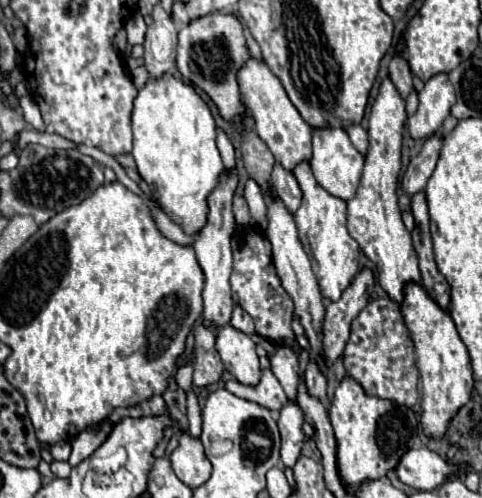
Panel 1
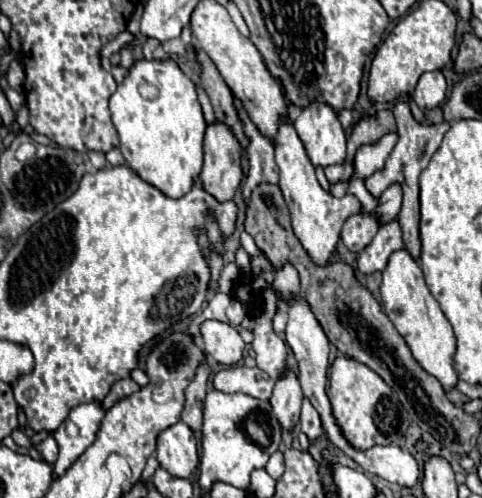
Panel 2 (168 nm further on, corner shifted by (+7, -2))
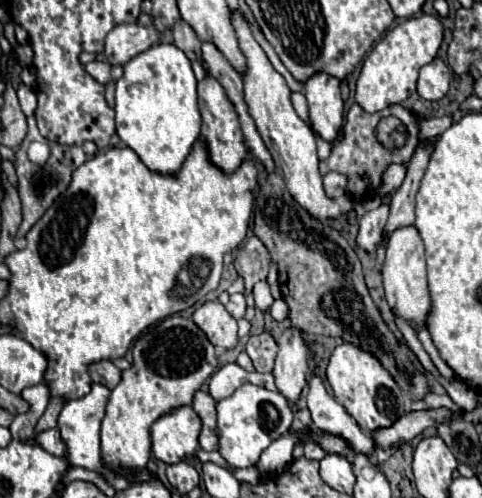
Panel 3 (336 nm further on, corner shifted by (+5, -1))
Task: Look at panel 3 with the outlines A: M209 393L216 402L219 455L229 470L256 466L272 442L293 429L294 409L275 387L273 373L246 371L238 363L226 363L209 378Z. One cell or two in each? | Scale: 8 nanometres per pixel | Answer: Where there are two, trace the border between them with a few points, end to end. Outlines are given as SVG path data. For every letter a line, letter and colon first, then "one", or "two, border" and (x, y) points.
A: two, border (275, 390), (270, 390), (251, 382), (245, 382), (217, 402)

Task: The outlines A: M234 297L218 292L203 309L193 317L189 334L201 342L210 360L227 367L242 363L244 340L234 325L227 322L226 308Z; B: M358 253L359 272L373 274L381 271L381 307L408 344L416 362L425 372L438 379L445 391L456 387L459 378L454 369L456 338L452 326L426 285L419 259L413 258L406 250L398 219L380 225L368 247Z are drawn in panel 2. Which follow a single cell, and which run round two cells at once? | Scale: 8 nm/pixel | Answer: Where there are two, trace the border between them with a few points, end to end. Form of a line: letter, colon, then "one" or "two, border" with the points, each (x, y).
A: two, border (226, 321), (206, 319), (199, 326), (201, 341)
B: two, border (405, 247), (396, 249), (387, 258), (383, 271)

